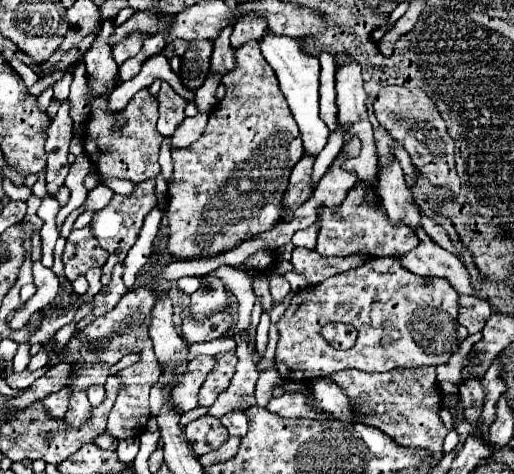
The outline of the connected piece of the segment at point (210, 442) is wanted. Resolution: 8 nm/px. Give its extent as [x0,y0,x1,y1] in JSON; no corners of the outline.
[184,417,228,457]

